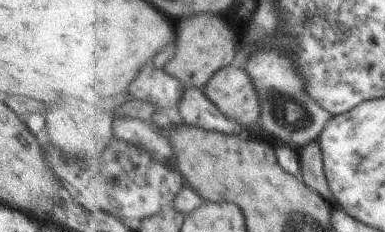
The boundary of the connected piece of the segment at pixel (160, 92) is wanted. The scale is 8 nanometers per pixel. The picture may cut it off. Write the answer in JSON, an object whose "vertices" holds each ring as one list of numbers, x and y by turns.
{"vertices":[[147,64,142,67,128,93,132,98,149,101,154,107,177,107,184,99,186,86,164,68]]}

